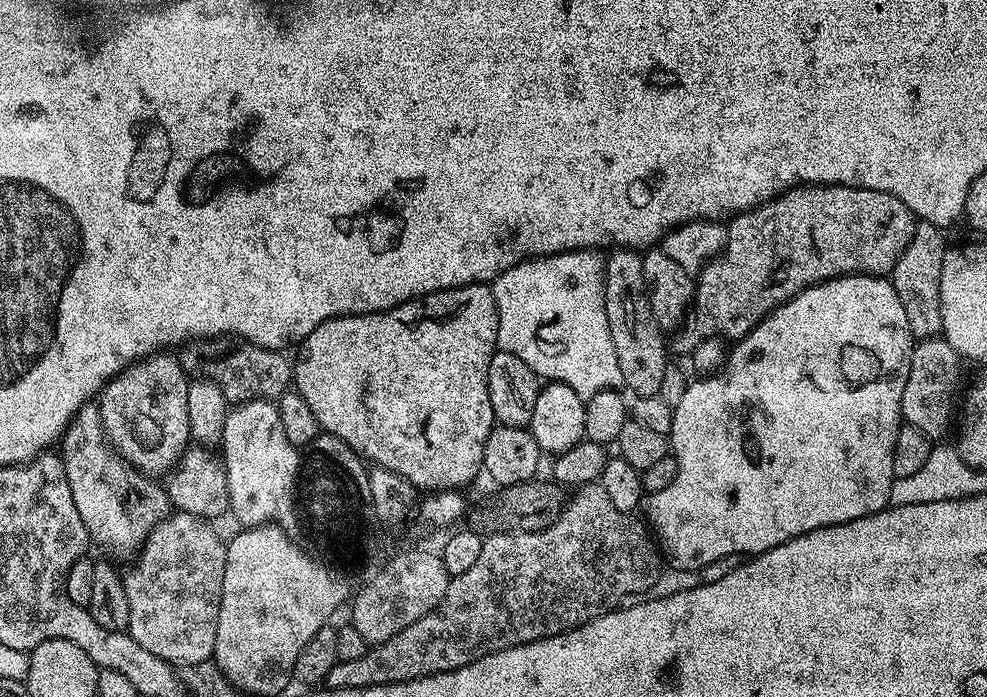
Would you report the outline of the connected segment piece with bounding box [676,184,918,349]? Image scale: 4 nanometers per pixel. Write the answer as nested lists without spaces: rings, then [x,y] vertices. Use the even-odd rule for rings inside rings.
[[[841,184],[792,188],[758,208],[731,217],[727,221],[728,241],[723,252],[711,263],[704,265],[698,273],[690,319],[679,333],[681,336],[676,340],[677,346],[687,349],[693,342],[715,336],[742,337],[747,332],[753,332],[757,324],[762,323],[776,309],[777,304],[786,303],[814,284],[857,274],[887,277],[898,258],[902,258],[902,254],[910,246],[910,238],[917,223],[912,211],[898,202],[894,194]]]

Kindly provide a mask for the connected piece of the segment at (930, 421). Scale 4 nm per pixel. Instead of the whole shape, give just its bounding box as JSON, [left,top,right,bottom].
[900,338,962,438]

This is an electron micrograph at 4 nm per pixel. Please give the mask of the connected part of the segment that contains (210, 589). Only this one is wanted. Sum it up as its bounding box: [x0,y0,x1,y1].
[124,512,225,666]

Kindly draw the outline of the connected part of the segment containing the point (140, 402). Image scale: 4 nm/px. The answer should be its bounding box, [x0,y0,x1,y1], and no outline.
[98,354,190,478]

